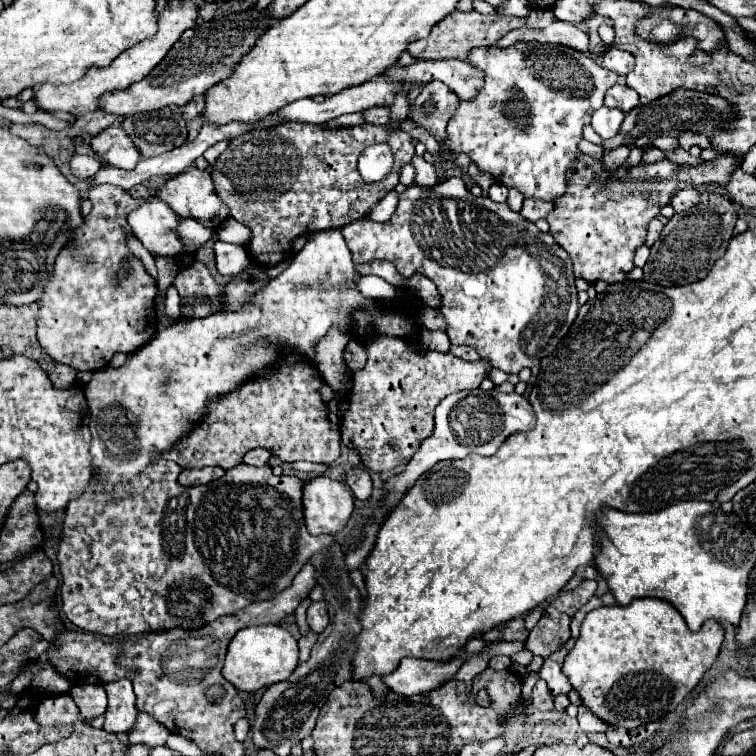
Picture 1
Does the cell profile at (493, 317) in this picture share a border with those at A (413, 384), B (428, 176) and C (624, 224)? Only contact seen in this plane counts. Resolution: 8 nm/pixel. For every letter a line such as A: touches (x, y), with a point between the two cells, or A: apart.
A: touches (487, 362)
B: touches (426, 186)
C: touches (565, 252)

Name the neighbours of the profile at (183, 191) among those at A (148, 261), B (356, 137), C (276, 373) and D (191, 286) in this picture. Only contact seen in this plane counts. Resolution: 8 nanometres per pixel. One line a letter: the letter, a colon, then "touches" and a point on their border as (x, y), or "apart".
A: apart
B: touches (216, 194)
C: apart
D: apart

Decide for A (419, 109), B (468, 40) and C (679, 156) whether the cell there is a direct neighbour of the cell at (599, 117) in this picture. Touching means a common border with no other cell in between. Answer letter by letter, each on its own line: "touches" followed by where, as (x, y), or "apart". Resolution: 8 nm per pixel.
A: apart
B: apart
C: apart

